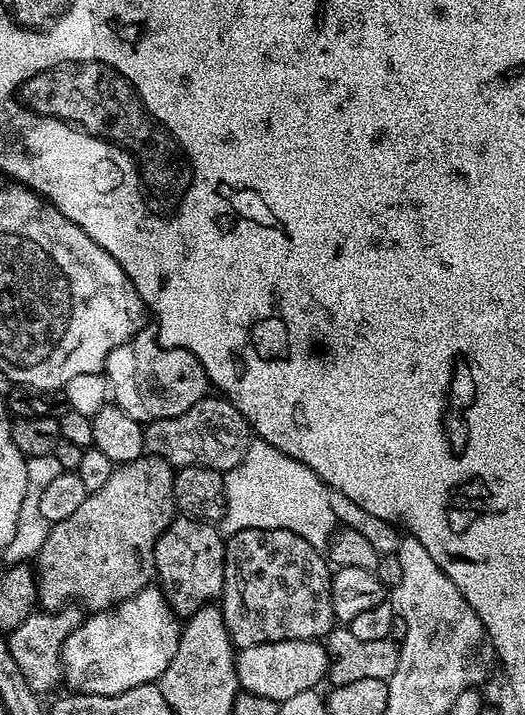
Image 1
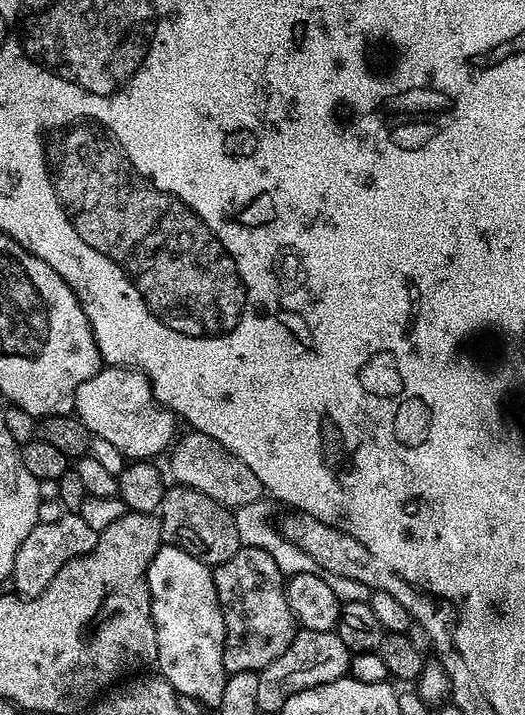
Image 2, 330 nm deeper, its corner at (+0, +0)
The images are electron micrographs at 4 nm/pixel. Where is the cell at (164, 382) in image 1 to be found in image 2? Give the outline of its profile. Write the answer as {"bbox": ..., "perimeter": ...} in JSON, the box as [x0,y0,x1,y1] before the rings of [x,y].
{"bbox":[74,367,177,458],"perimeter":[[[101,367],[82,386],[74,398],[74,415],[92,436],[106,438],[110,446],[118,446],[124,457],[132,452],[149,452],[153,458],[167,449],[177,435],[177,417],[152,396],[152,384],[135,368]]]}

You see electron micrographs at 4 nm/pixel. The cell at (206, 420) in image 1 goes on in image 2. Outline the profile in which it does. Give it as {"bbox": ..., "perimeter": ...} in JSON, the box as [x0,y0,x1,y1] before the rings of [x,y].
{"bbox":[170,430,265,510],"perimeter":[[[191,430],[185,433],[170,448],[172,476],[177,485],[198,490],[229,510],[259,501],[265,495],[262,482],[258,482],[258,474],[254,474],[239,458],[226,451],[218,442],[214,442],[214,438]]]}

